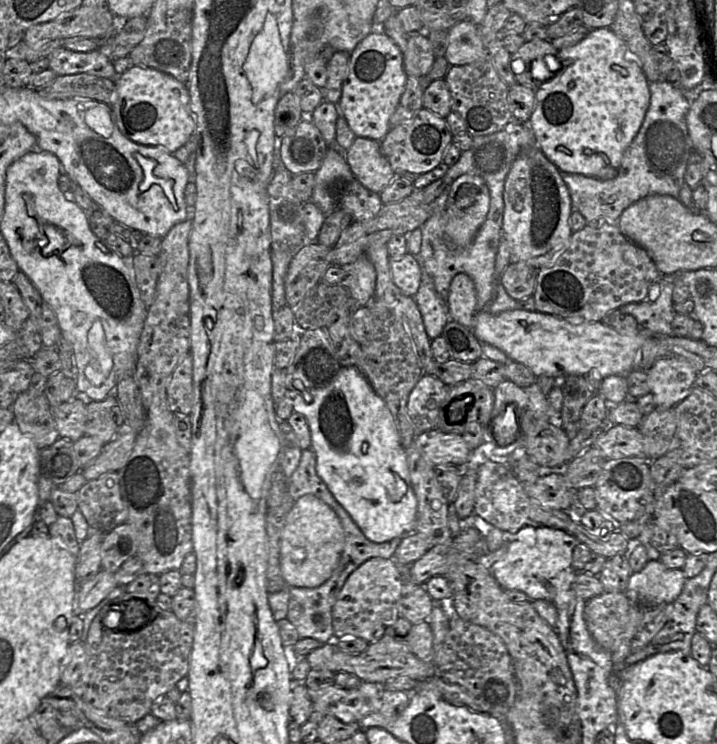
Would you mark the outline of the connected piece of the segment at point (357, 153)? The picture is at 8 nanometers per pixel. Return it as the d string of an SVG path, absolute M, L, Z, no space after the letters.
M356 137L345 158L354 177L372 192L380 194L397 176L378 141Z

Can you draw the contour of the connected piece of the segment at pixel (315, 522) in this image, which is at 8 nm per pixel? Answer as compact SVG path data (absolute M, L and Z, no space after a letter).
M311 494L298 498L286 517L280 538L280 569L287 586L322 585L338 565L344 544L342 524L330 506Z

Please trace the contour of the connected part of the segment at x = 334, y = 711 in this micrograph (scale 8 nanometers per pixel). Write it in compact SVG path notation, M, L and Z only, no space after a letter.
M361 682L352 689L333 684L309 691L312 703L325 715L332 715L343 723L358 723L366 715L378 712L384 687L383 684Z

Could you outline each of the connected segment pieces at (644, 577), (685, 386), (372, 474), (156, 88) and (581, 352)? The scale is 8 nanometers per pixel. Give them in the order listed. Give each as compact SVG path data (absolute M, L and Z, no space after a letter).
M648 560L641 571L630 575L625 594L635 603L653 608L673 603L686 580L682 569L671 569L659 560Z
M676 355L659 358L646 372L657 408L673 408L682 402L698 373L688 360Z
M341 366L334 379L325 387L307 390L293 398L293 410L305 416L311 432L311 448L316 453L316 472L327 485L335 499L343 506L365 537L375 543L384 543L393 538L407 536L414 531L418 501L410 480L407 453L401 443L394 419L384 400L375 392L367 378L353 366Z
M134 65L119 75L111 108L116 123L128 139L145 146L175 152L193 136L195 118L190 110L188 85L150 67Z
M487 308L474 316L472 331L481 343L499 348L512 361L527 366L536 377L626 376L634 370L636 352L650 334L642 328L632 335L620 334L602 321L575 323L551 314L521 309L492 314Z

